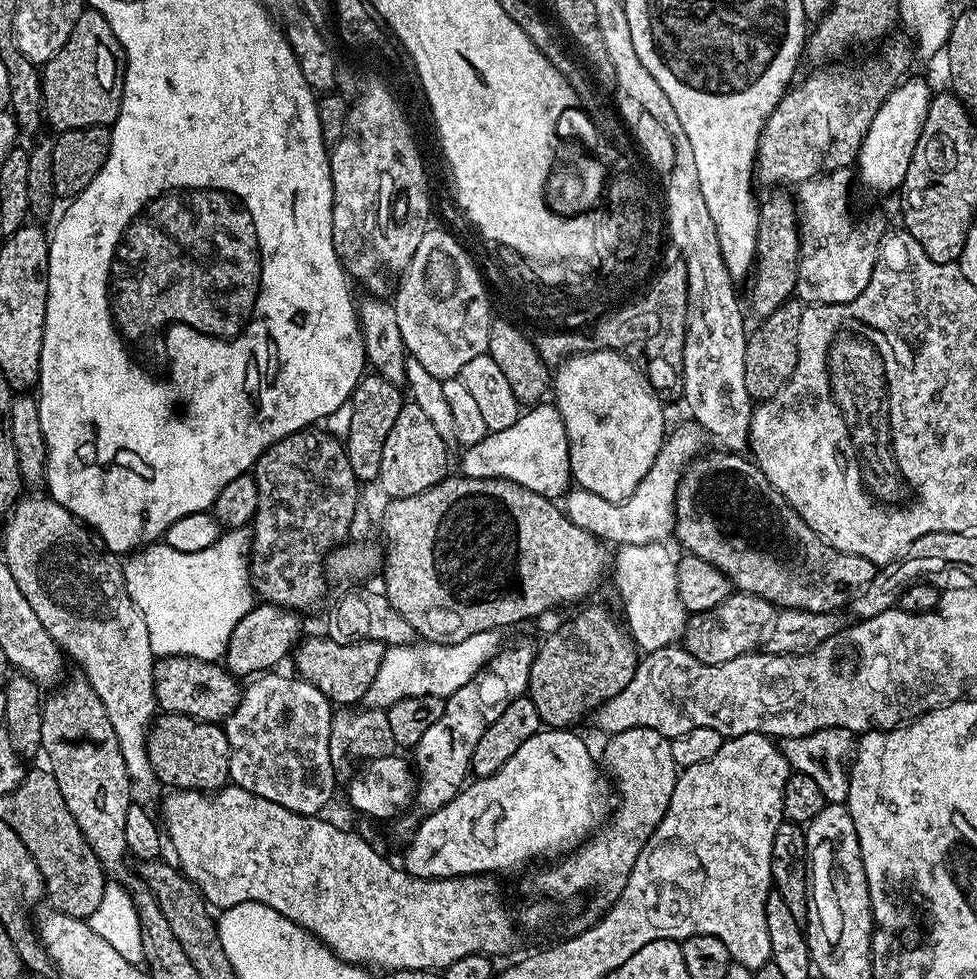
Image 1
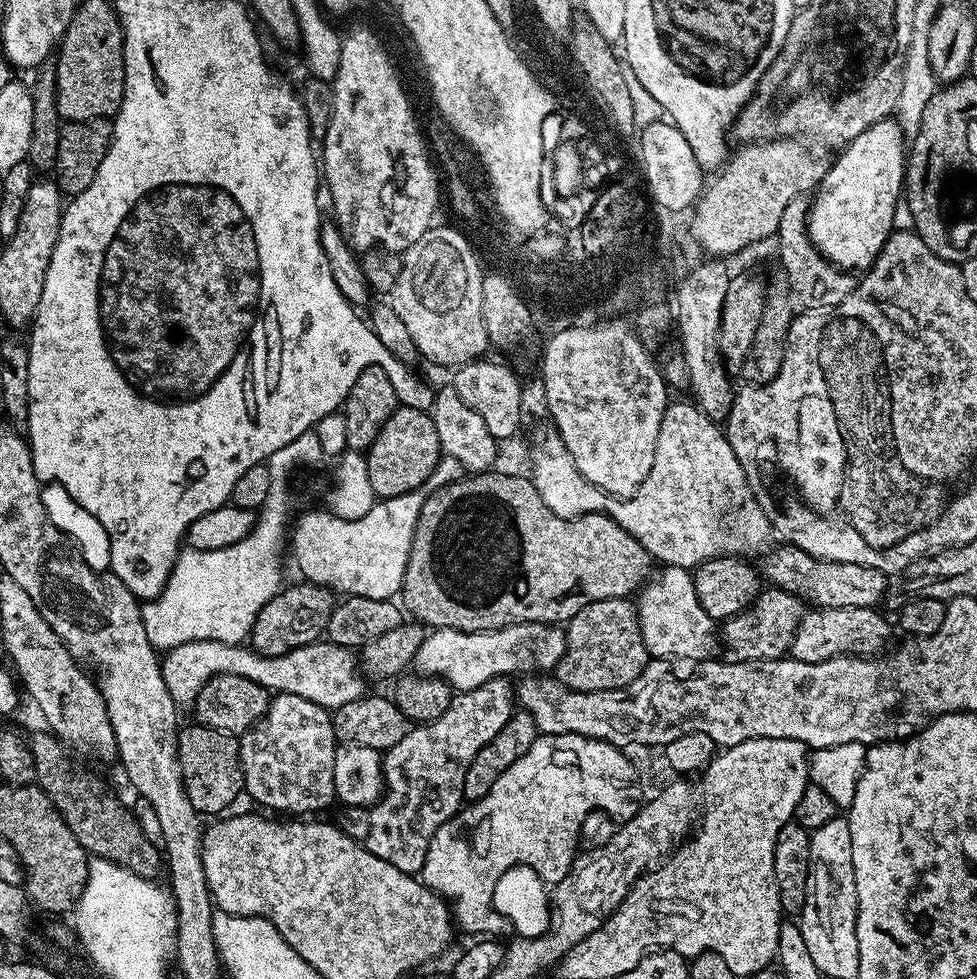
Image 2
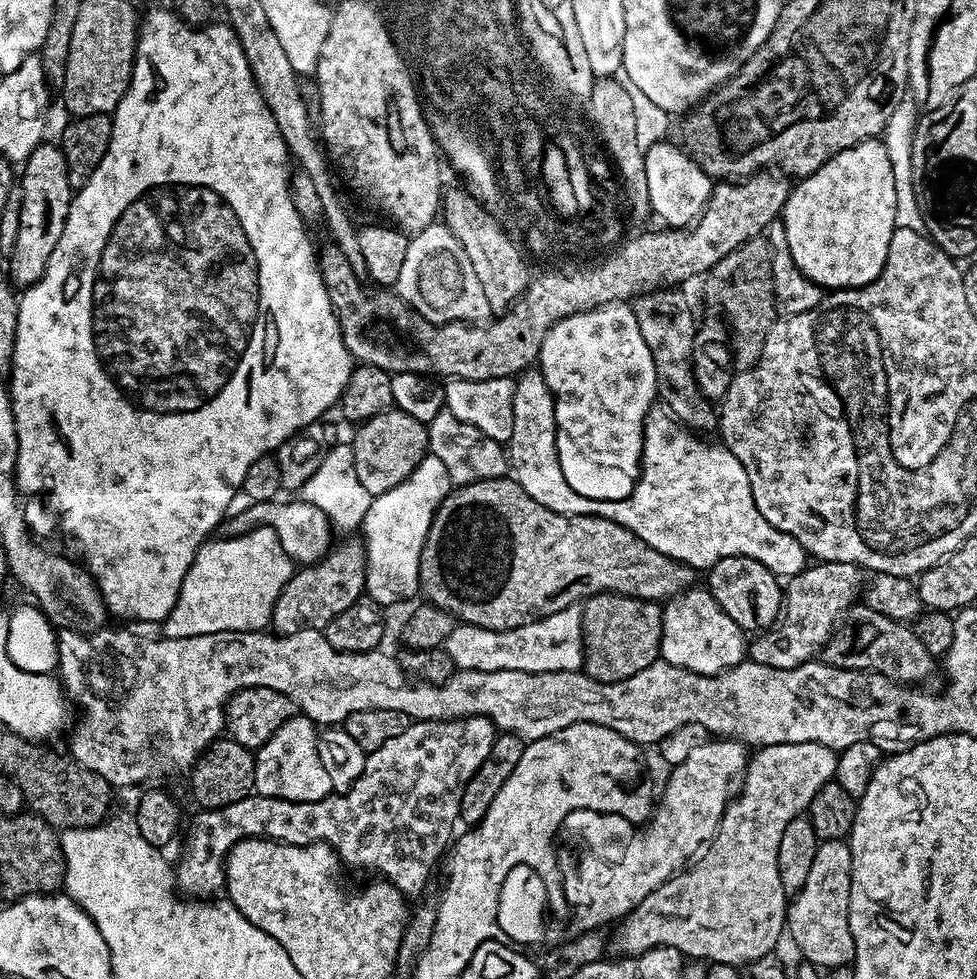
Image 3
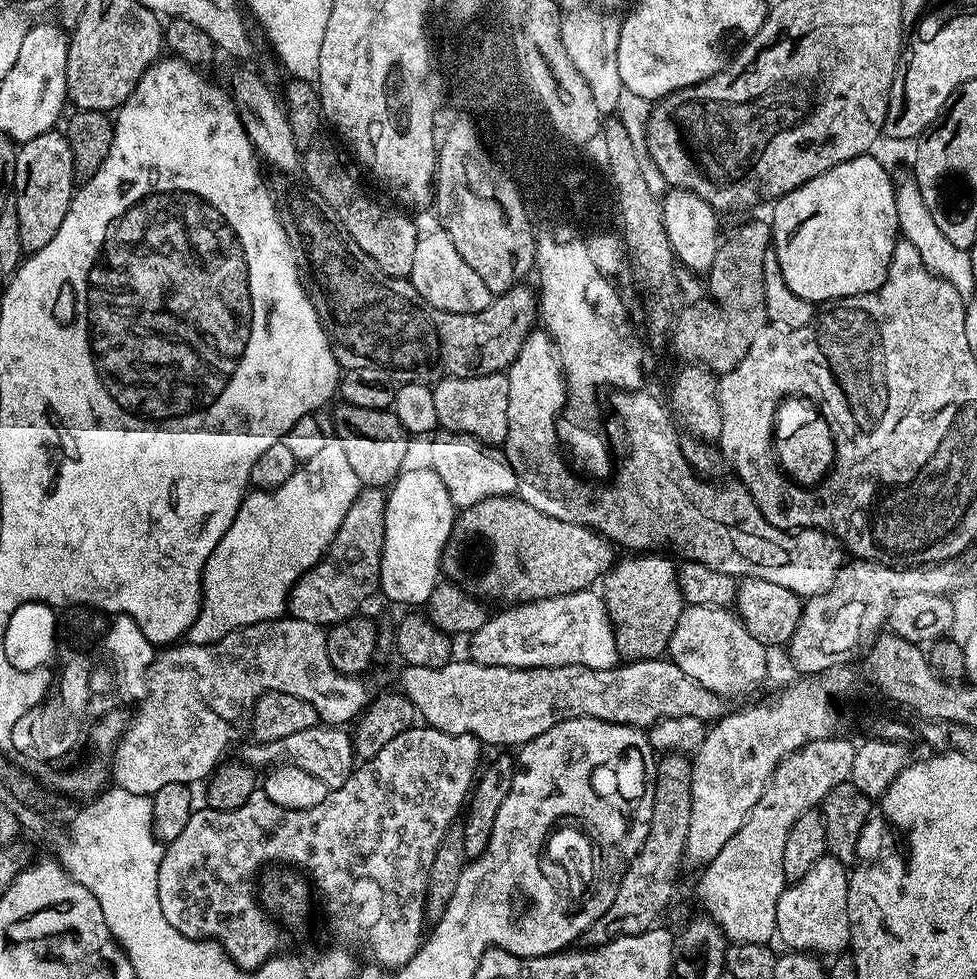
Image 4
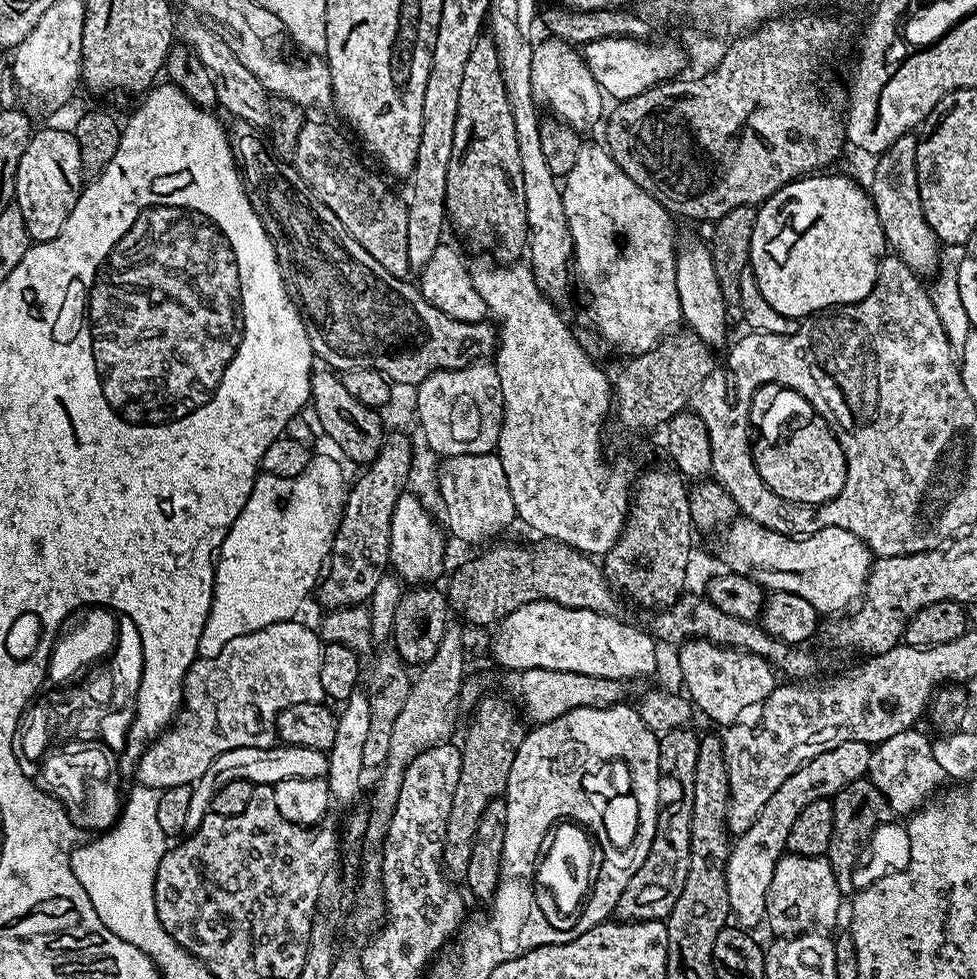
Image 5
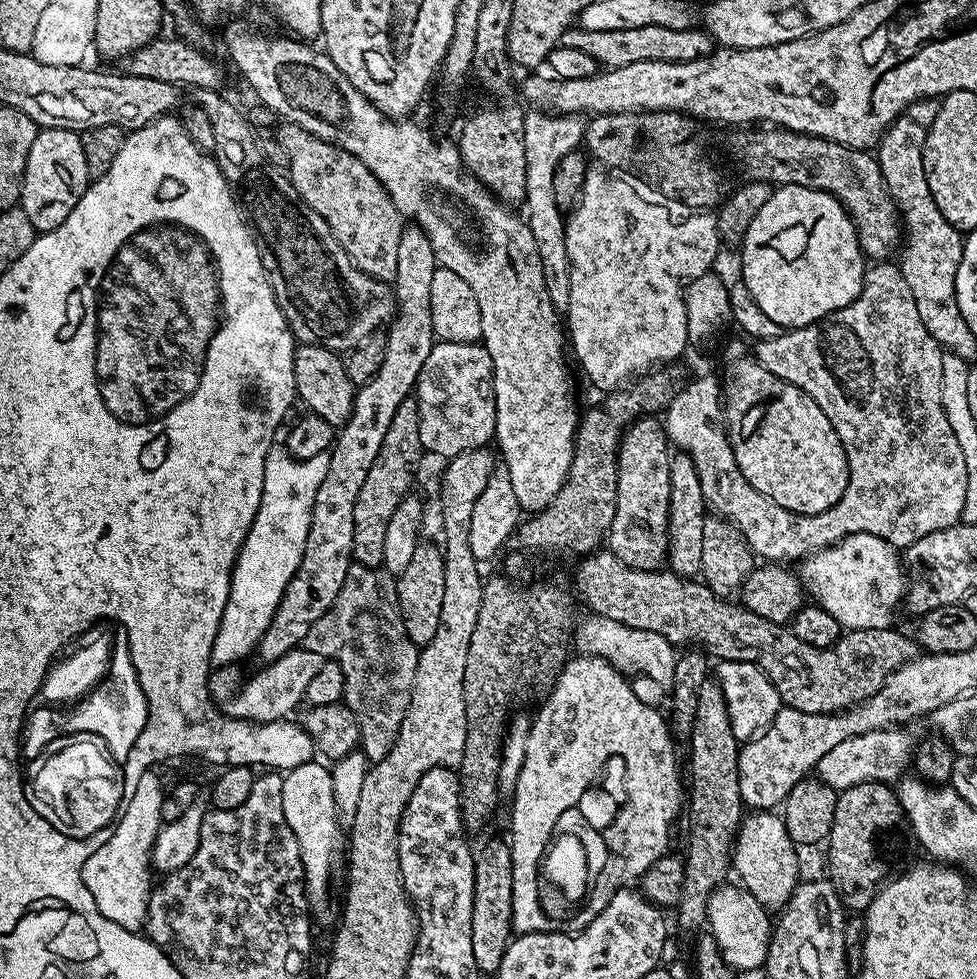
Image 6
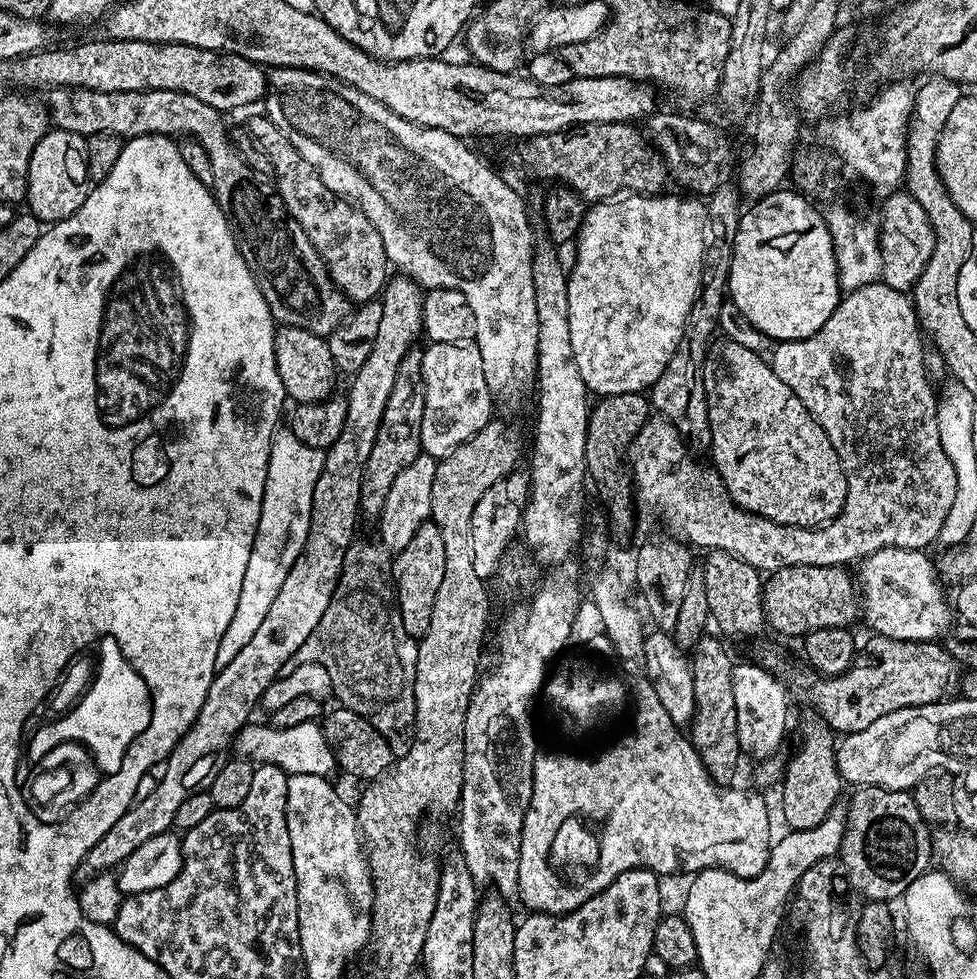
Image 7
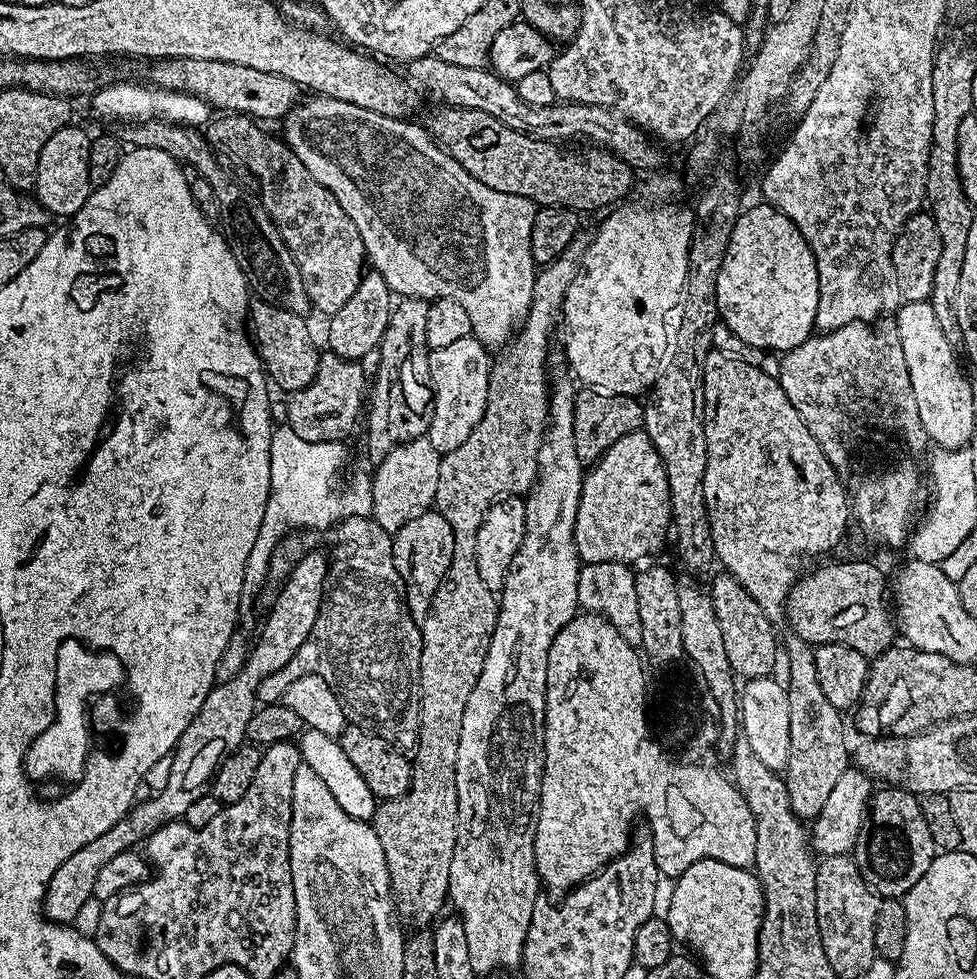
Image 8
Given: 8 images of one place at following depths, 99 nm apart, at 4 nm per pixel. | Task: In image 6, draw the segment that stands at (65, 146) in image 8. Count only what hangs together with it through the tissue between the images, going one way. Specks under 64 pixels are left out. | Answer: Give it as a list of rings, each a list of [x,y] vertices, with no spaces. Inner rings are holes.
[[[45,128],[37,131],[34,146],[30,146],[30,158],[26,158],[26,174],[20,191],[19,208],[26,210],[26,218],[34,222],[37,233],[53,232],[66,218],[70,210],[78,206],[82,194],[88,189],[90,177],[86,170],[86,154],[82,154],[81,133]]]

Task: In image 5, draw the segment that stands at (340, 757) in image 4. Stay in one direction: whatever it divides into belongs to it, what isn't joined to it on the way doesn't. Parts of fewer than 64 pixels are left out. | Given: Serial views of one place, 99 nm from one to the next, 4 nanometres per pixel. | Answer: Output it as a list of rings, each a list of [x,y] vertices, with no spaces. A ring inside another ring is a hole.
[[[277,743],[275,746],[266,748],[255,748],[254,746],[246,746],[245,748],[235,748],[234,750],[226,750],[222,754],[218,754],[218,758],[214,758],[214,762],[210,762],[210,770],[206,770],[206,774],[202,774],[202,778],[192,785],[192,797],[190,798],[190,814],[186,817],[186,829],[194,830],[202,822],[202,818],[207,816],[210,811],[210,805],[214,794],[218,790],[222,790],[222,786],[226,786],[226,782],[234,782],[235,780],[248,780],[253,786],[258,784],[275,785],[278,782],[286,782],[287,780],[319,780],[327,777],[328,774],[328,753],[319,752],[314,748],[306,746],[294,746],[293,744]]]

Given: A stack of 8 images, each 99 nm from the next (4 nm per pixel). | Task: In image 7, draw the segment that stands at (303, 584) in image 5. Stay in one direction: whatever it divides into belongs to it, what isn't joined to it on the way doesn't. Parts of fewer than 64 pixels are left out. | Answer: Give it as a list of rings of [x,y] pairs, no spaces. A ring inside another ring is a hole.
[[[277,430],[272,435],[270,462],[266,474],[266,490],[262,498],[262,514],[258,518],[258,530],[254,546],[250,550],[250,563],[246,565],[246,578],[242,578],[242,594],[238,594],[238,606],[222,642],[218,642],[217,669],[222,669],[250,643],[250,637],[262,626],[270,605],[274,602],[290,566],[302,554],[306,534],[310,530],[310,514],[314,498],[314,482],[322,474],[324,452],[319,448],[306,446],[290,430]]]

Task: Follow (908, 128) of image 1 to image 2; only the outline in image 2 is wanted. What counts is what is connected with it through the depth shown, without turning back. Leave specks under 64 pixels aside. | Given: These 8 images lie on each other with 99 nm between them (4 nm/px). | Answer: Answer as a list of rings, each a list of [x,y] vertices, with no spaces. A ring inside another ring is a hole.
[[[889,118],[874,122],[858,138],[854,138],[839,153],[836,161],[831,161],[824,180],[815,193],[816,201],[811,201],[808,209],[808,236],[812,244],[824,256],[841,270],[867,270],[878,258],[884,243],[894,229],[894,206],[902,198],[904,191],[904,170],[906,167],[906,137],[899,119]]]

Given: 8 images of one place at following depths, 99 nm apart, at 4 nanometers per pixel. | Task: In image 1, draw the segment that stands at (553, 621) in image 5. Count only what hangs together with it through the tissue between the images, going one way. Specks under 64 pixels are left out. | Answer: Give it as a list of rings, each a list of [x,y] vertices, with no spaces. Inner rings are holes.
[[[499,631],[483,632],[457,644],[413,642],[389,647],[382,658],[382,666],[378,666],[378,674],[374,674],[374,682],[370,682],[370,690],[366,690],[363,703],[369,708],[386,710],[402,698],[450,697],[458,690],[462,690],[466,682],[473,680],[500,651],[502,647],[500,636]]]

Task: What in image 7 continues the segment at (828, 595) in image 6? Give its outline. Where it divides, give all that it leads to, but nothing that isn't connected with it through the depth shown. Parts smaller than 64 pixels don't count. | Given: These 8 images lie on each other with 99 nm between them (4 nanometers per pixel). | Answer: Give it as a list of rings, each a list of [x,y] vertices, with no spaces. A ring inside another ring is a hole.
[[[883,548],[859,561],[858,592],[862,597],[862,620],[873,628],[871,631],[875,635],[895,640],[936,642],[953,627],[954,612],[950,607],[949,597],[947,600],[940,589],[941,577],[938,575],[937,565],[927,556],[928,554],[927,551],[918,548]]]

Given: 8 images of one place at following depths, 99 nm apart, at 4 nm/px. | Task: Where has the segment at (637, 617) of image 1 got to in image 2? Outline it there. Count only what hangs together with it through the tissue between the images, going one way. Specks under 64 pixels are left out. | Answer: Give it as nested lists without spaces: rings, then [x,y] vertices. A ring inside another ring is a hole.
[[[664,566],[645,583],[635,601],[636,613],[640,619],[640,626],[645,630],[660,632],[663,628],[672,628],[672,644],[664,644],[659,655],[664,658],[677,660],[690,658],[691,660],[707,660],[718,648],[718,628],[702,610],[702,602],[698,602],[698,594],[694,594],[692,572],[687,568]]]

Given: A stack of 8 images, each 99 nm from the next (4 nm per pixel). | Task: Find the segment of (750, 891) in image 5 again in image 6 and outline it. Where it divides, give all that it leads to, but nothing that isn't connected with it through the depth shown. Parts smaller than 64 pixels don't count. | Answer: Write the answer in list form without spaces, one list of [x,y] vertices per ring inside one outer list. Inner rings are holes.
[[[903,727],[883,728],[866,734],[858,734],[854,738],[846,738],[846,742],[838,742],[834,750],[822,754],[816,763],[815,775],[826,786],[843,790],[850,786],[858,786],[862,782],[896,782],[901,779],[904,767],[909,767],[914,756],[914,741]]]

